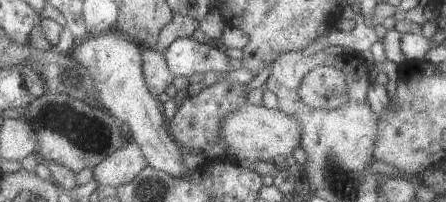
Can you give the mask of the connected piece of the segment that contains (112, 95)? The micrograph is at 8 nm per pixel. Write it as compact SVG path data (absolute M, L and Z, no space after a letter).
M113 29L103 35L91 36L82 44L76 43L75 51L71 55L91 71L91 77L99 91L99 95L95 95L99 105L129 125L129 138L135 140L143 149L148 165L177 175L181 179L192 170L183 163L183 154L186 151L168 129L162 103L149 89L142 58L143 48L130 36Z

